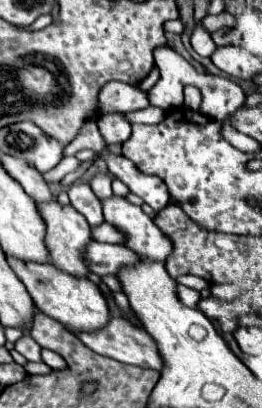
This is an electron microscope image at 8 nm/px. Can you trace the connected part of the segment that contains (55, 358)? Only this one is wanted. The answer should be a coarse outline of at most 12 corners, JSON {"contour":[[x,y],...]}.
{"contour":[[51,350],[41,352],[43,360],[49,368],[59,370],[67,366],[59,354]]}

